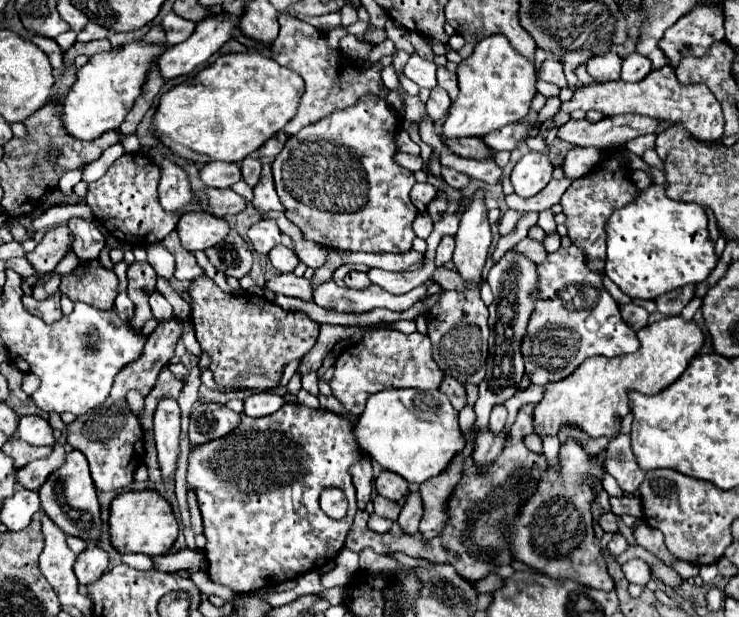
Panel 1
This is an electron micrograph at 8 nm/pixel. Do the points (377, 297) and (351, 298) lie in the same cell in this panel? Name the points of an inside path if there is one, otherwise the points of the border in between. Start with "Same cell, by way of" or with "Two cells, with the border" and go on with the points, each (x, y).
Same cell, by way of (364, 299)

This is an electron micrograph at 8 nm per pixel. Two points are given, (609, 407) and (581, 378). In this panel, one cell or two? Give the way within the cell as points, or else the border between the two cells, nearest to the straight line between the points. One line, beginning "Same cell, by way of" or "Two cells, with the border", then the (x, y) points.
Same cell, by way of (596, 407)

